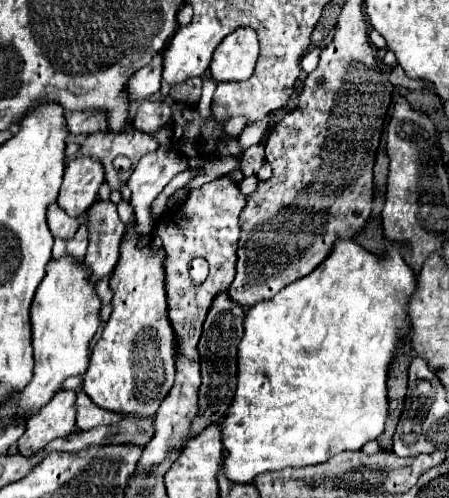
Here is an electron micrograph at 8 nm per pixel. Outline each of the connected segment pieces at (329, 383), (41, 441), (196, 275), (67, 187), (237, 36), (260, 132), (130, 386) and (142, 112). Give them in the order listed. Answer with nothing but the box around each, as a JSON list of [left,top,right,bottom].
[[222,238,418,482],[18,390,76,456],[190,258,208,286],[58,156,104,218],[210,26,258,82],[238,118,272,150],[82,220,176,416],[132,102,172,132]]

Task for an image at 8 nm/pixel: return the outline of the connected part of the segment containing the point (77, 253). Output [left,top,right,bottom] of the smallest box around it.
[54,224,88,260]

